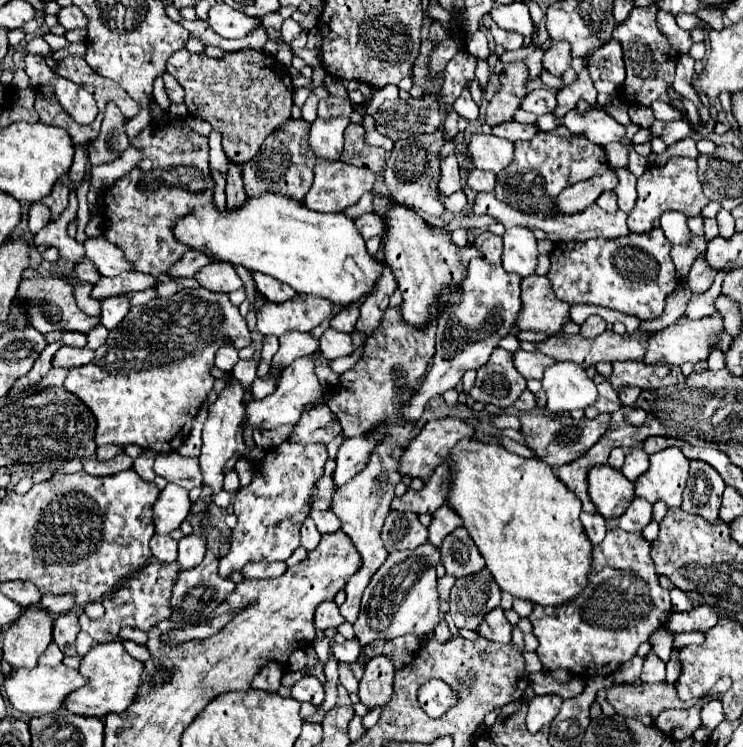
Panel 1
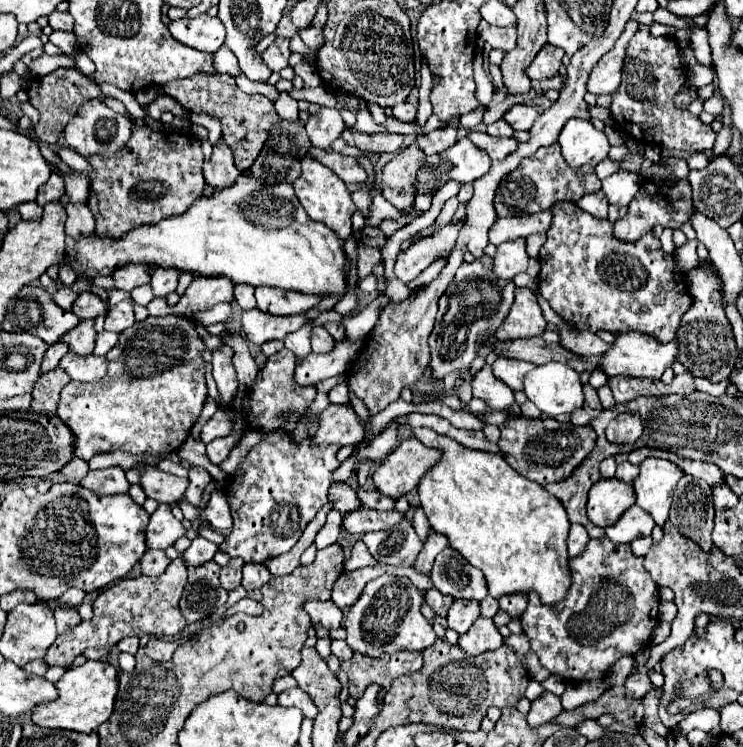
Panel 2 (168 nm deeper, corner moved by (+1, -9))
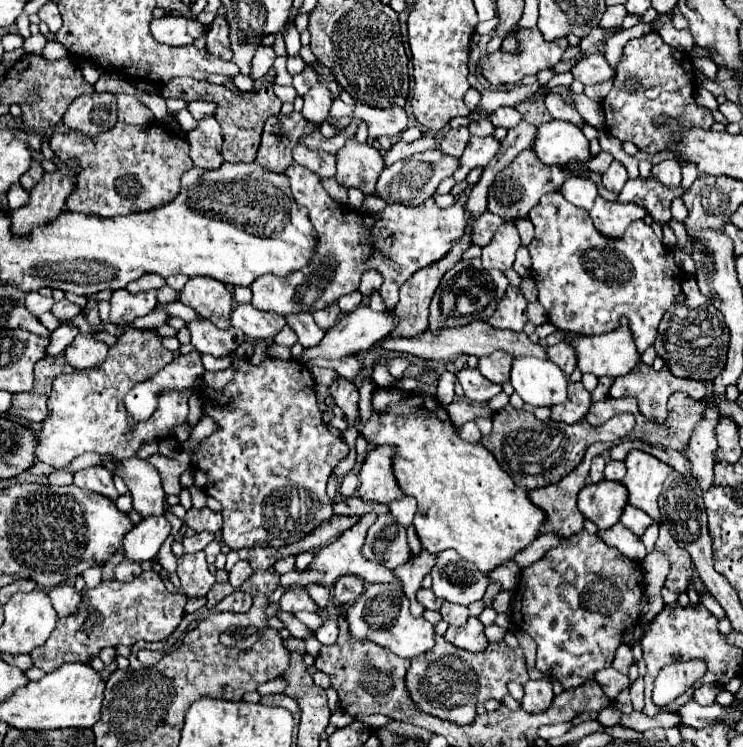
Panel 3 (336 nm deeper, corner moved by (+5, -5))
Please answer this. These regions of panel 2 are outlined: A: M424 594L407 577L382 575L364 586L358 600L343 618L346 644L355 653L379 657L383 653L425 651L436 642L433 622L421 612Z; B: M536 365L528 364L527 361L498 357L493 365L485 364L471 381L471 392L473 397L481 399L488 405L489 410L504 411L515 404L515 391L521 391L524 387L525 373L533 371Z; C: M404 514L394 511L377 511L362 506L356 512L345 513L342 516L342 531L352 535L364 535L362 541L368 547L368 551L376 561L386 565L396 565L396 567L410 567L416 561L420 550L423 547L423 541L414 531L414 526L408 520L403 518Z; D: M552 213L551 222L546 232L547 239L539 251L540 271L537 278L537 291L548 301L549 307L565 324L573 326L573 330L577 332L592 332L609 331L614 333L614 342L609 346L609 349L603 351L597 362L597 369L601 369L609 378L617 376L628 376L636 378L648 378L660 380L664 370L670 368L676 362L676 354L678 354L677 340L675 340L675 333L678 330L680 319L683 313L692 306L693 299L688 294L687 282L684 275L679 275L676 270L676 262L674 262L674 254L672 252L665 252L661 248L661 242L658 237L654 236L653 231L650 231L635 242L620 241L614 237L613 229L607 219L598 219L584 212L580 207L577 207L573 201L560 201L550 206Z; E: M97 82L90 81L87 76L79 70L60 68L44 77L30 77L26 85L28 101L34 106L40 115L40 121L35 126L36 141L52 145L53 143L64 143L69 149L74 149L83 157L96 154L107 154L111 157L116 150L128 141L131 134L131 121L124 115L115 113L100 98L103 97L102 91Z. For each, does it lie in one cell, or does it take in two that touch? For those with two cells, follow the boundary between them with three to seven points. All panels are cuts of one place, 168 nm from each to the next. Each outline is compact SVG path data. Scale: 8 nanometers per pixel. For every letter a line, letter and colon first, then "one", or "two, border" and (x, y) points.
A: one
B: two, border (491, 365), (491, 373), (514, 392)
C: two, border (402, 517), (395, 525), (389, 528), (362, 533)
D: two, border (616, 335), (631, 329), (643, 332), (659, 342), (674, 340)
E: two, border (99, 98), (87, 100), (77, 110), (73, 117), (64, 125), (62, 140)

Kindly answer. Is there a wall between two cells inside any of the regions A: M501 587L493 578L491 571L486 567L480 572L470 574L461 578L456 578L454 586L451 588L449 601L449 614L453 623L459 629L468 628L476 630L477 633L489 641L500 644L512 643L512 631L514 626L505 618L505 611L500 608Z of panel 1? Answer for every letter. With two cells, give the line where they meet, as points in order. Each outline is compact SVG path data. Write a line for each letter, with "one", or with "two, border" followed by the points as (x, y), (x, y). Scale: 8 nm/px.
A: two, border (498, 607), (495, 607), (480, 622), (476, 629)

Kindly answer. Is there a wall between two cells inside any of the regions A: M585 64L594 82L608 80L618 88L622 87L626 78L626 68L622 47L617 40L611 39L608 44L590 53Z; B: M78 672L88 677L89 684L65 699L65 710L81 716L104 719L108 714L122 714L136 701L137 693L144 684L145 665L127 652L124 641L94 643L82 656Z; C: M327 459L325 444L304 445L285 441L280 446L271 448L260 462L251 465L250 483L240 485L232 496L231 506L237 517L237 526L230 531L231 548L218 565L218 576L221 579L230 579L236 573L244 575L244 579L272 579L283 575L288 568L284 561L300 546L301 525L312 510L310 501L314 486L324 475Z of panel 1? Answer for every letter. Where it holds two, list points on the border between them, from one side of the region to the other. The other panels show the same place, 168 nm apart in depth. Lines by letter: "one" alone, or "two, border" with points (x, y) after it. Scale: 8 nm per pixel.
A: one
B: one
C: two, border (283, 561), (253, 561), (247, 563), (240, 572)

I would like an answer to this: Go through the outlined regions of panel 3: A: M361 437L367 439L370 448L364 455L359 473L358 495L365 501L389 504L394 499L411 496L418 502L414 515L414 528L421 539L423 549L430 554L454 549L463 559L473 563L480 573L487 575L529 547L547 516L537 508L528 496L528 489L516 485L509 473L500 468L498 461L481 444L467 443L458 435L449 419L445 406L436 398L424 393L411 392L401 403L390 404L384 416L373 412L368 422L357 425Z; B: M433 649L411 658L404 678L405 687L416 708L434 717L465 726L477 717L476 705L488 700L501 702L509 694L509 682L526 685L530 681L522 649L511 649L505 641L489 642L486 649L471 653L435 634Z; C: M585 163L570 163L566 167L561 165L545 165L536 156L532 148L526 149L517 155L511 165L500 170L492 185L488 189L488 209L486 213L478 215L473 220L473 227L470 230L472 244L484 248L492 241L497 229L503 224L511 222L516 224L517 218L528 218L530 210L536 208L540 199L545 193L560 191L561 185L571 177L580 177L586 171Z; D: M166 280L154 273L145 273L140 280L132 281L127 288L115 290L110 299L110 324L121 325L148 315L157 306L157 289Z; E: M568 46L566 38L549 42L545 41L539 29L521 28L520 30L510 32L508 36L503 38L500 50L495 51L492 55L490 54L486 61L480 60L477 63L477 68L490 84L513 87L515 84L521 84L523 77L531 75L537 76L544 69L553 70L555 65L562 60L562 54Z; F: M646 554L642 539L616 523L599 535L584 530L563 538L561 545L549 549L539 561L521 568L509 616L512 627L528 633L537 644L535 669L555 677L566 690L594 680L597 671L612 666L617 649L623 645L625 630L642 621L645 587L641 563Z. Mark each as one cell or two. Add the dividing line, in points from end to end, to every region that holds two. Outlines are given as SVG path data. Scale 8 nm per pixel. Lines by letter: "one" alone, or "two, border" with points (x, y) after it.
A: two, border (374, 446), (392, 444), (396, 448), (392, 457), (392, 472), (404, 495)
B: one
C: two, border (486, 210), (504, 218), (516, 218)
D: two, border (126, 289), (130, 292), (139, 292), (150, 288), (156, 289)
E: two, border (519, 30), (519, 50), (515, 53), (500, 50)
F: two, border (598, 536), (608, 545), (615, 546), (623, 554), (640, 563)

